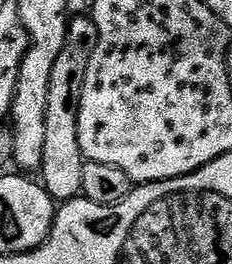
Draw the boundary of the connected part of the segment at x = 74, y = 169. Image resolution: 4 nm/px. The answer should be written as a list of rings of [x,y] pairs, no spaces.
[[[89,16],[72,17],[67,24],[65,48],[57,55],[53,73],[49,75],[49,101],[45,104],[45,160],[41,171],[41,184],[56,203],[70,202],[80,197],[81,179],[85,176],[85,159],[81,152],[81,140],[77,140],[77,120],[81,104],[81,88],[85,88],[85,72],[89,72],[89,60],[93,60],[93,48],[97,48],[97,24]]]

